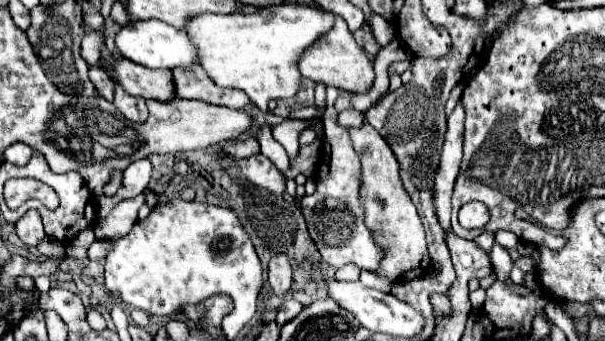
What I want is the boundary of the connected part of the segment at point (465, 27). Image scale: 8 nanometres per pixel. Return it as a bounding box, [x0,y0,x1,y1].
[367,16,483,292]

